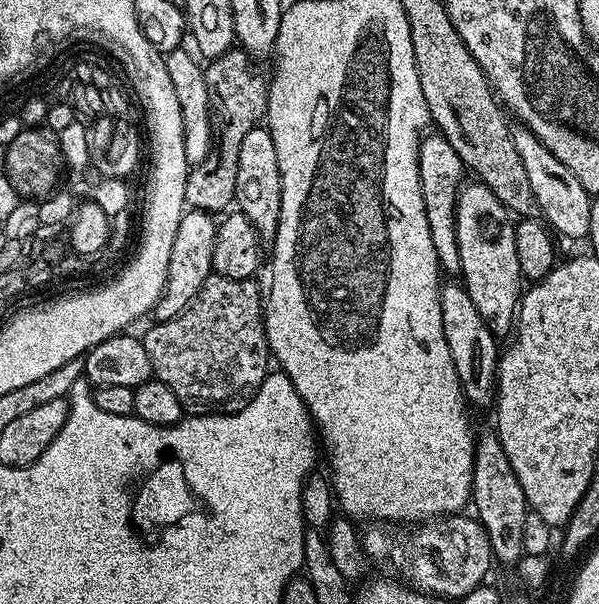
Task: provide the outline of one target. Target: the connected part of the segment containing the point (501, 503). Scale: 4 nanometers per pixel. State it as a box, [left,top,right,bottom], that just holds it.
[471,433,530,565]

